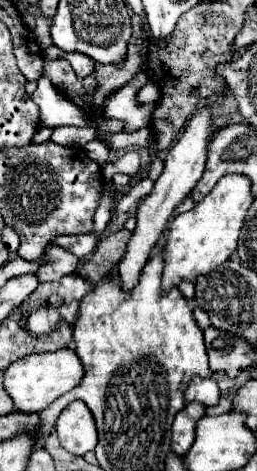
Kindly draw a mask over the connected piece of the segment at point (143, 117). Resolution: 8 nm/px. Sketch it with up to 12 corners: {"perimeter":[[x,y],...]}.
{"perimeter":[[134,77],[106,101],[106,117],[124,119],[124,131],[150,127],[154,103],[138,105],[150,77]]}

